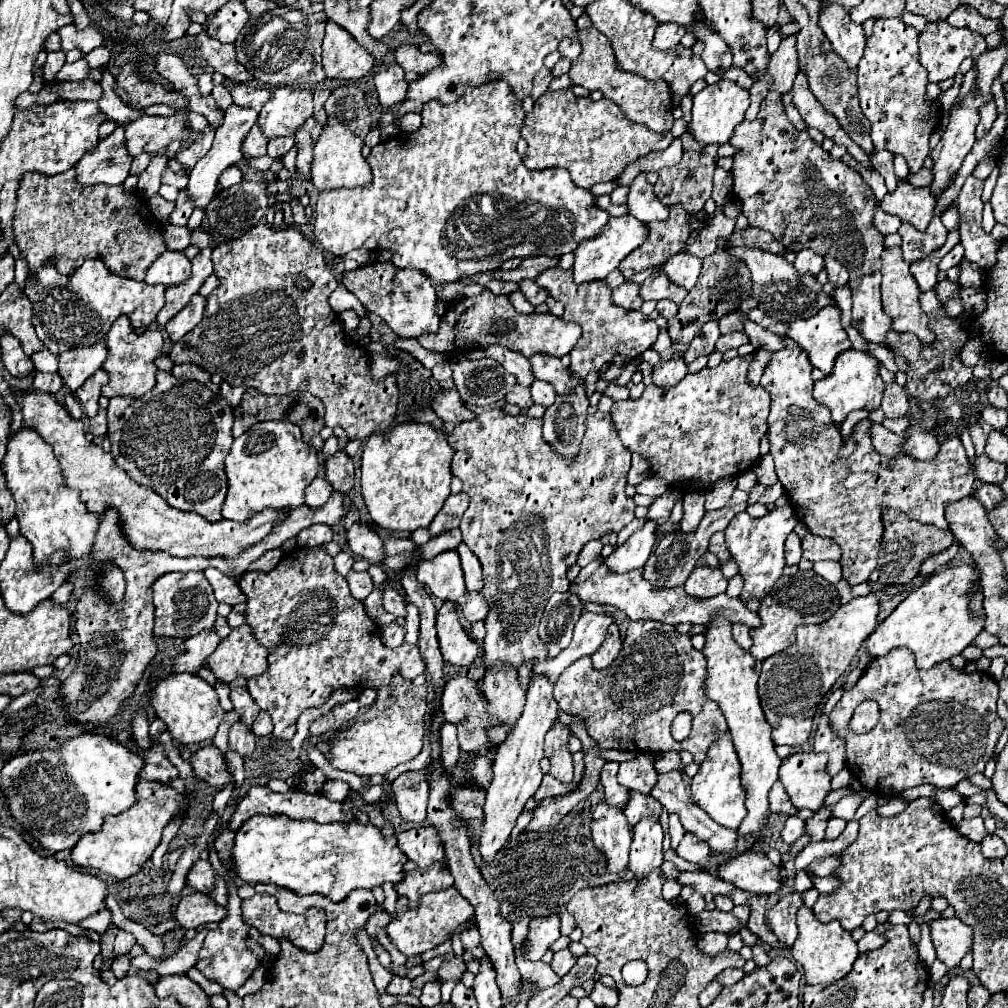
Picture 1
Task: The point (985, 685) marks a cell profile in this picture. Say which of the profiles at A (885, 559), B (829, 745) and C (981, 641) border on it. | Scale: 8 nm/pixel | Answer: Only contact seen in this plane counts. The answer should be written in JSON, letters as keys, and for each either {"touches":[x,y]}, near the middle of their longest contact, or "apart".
{"A":"apart","B":{"touches":[840,736]},"C":"apart"}

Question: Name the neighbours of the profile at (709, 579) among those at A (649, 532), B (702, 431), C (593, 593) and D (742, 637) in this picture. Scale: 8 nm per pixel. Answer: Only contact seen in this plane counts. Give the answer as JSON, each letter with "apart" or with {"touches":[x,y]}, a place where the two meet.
{"A":"apart","B":"apart","C":{"touches":[700,597]},"D":"apart"}

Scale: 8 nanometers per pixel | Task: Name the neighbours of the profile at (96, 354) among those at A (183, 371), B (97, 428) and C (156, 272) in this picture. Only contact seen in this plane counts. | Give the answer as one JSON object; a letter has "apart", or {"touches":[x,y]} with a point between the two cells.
{"A":"apart","B":"apart","C":"apart"}

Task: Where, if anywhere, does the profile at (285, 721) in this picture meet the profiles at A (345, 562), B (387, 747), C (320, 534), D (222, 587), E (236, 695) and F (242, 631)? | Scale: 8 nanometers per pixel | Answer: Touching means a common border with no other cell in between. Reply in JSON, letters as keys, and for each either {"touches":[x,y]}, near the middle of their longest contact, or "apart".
{"A":{"touches":[336,570]},"B":{"touches":[391,678]},"C":{"touches":[311,547]},"D":{"touches":[242,591]},"E":{"touches":[253,698]},"F":{"touches":[261,645]}}

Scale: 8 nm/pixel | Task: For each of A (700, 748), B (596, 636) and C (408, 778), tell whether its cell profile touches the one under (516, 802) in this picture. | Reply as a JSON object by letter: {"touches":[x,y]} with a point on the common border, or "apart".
{"A":{"touches":[554,697]},"B":{"touches":[545,677]},"C":"apart"}

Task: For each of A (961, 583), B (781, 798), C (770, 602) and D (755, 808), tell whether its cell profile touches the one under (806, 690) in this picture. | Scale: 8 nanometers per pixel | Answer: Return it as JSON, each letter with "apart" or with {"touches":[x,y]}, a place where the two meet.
{"A":{"touches":[871,634]},"B":"apart","C":{"touches":[795,634]},"D":{"touches":[761,707]}}

